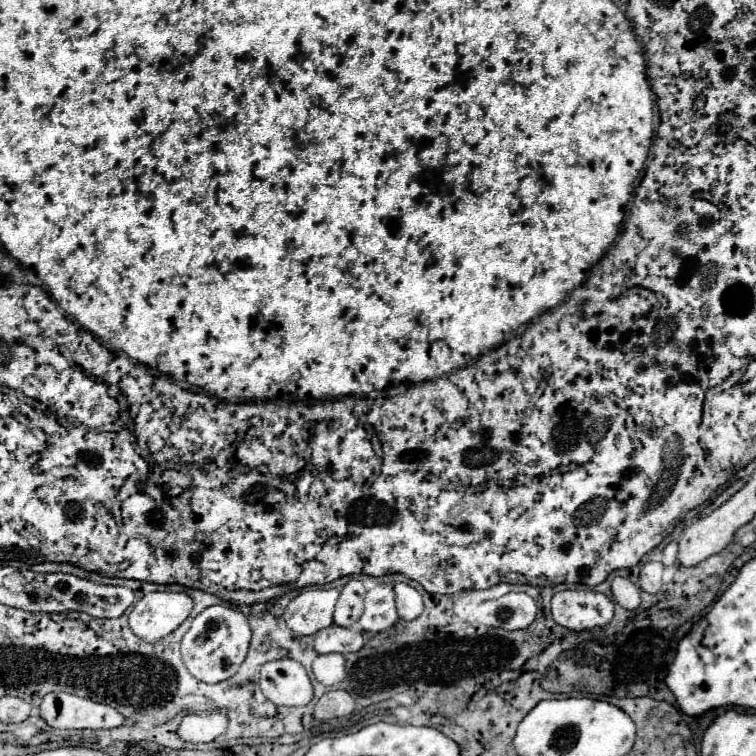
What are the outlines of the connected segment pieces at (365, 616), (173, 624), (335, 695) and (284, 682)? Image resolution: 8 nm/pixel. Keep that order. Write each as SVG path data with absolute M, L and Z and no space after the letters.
M376 586L366 592L364 612L358 620L358 628L362 632L384 632L390 630L398 620L394 606L392 586Z
M150 592L130 612L130 628L144 642L158 642L176 630L192 612L186 592Z
M332 690L326 692L318 704L314 706L312 716L316 720L328 720L328 718L340 718L350 716L354 712L354 700L346 690Z
M290 658L264 664L260 688L270 702L280 706L306 706L314 696L306 668Z

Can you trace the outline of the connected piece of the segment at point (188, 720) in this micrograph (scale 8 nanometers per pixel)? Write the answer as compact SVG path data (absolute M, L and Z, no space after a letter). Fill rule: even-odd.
M222 712L188 714L178 724L176 734L186 742L212 742L224 734L228 720Z

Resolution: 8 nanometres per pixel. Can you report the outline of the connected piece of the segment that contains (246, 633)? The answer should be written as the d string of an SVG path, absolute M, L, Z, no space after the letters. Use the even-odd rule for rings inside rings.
M210 606L192 620L190 630L184 634L182 646L180 646L182 660L188 672L194 678L206 678L206 684L228 680L238 672L240 664L244 662L250 636L252 632L246 616L242 616L238 610L228 606Z

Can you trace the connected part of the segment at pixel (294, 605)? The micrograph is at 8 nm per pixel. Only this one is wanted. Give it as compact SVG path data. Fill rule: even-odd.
M316 588L298 594L284 610L288 628L298 636L310 636L330 626L336 600L336 588Z

